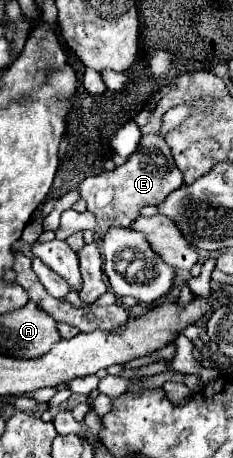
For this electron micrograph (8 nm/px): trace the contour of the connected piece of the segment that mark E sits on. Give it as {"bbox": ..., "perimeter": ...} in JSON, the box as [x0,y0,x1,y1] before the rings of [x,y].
{"bbox":[79,134,183,238],"perimeter":[[[145,134],[139,150],[129,156],[123,166],[117,166],[113,172],[101,172],[85,178],[79,186],[79,196],[87,202],[87,210],[97,216],[99,226],[95,228],[95,234],[101,238],[111,224],[131,226],[143,206],[159,206],[181,184],[183,174],[175,166],[175,160],[163,138]]]}

